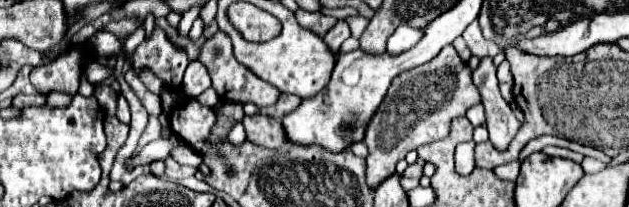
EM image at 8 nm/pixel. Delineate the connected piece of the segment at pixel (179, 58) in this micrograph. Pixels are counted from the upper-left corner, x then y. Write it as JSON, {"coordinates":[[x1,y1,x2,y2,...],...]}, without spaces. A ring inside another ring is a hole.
{"coordinates":[[154,29,152,37,142,41,134,51,132,65,136,71,140,71,140,67,150,67,168,85,168,89,176,91,188,65,188,57,166,39,162,29]]}

